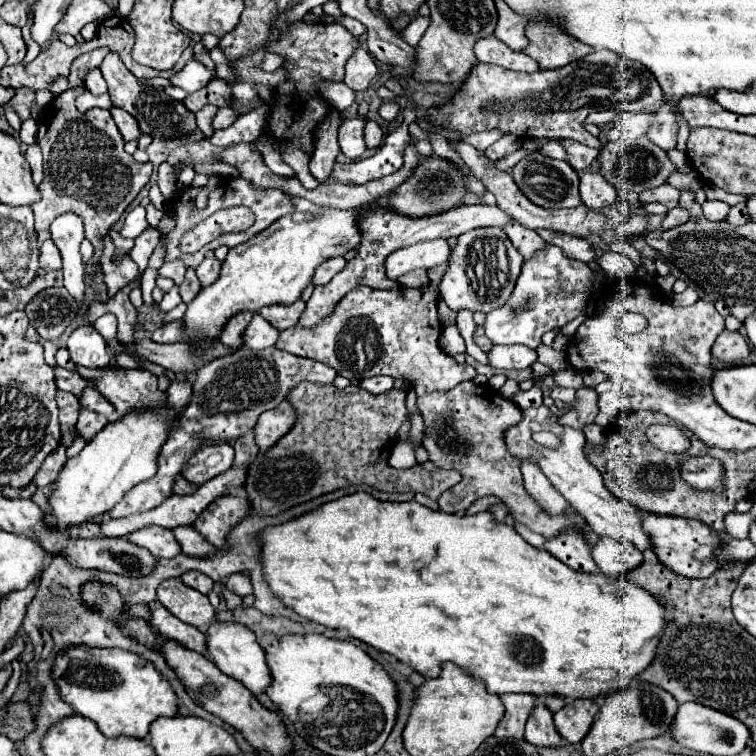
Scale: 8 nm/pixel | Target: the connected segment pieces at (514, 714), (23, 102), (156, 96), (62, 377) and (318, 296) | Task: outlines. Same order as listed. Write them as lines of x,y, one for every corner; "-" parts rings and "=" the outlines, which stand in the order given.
511,692
511,694
501,696
501,702
505,706
505,714
501,718
501,724
495,728
495,736
497,738
523,738
527,716
535,704
533,696
=
19,88
15,90
13,98
7,102
21,120
29,120
31,118
31,106
35,104
35,92
27,90
27,88
=
109,52
101,62
99,70
107,82
113,106
125,108
129,114
133,114
143,132
151,134
153,138
171,138
171,136
183,136
195,130
197,124
195,124
193,112
189,112
181,102
165,96
159,88
143,88
143,84
125,68
125,64
121,64
121,56
117,56
117,52
=
55,366
55,380
59,390
67,390
71,394
81,394
81,390
87,386
87,382
77,372
69,372
61,366
=
475,204
475,206
459,206
453,208
449,212
437,214
437,216
427,216
427,218
407,218
401,216
397,212
391,212
387,208
377,208
377,206
369,206
367,212
363,212
359,226
363,232
363,240
361,246
357,248
359,254
347,262
347,266
333,276
331,282
327,282
325,286
315,286
313,296
307,302
305,312
301,314
301,320
297,322
297,326
303,328
313,328
319,324
319,320
323,320
325,316
333,314
333,308
339,304
339,300
351,292
355,286
371,286
371,288
381,288
381,290
389,290
389,288
397,288
399,282
397,280
389,280
385,276
385,256
389,256
391,252
395,252
397,248
409,246
409,244
417,244
423,240
433,240
433,238
449,238
449,236
459,236
463,232
469,232
473,228
481,228
481,226
505,226
513,222
513,218
503,212
499,206
485,206
485,204

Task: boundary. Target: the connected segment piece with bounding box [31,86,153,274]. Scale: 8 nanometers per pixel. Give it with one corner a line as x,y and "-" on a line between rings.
85,86
67,88
57,94
37,118
37,144
43,152
45,178
37,186
41,200
31,204
35,214
35,230
49,230
51,222
63,212
77,212
85,224
85,238
95,246
93,258
87,262
87,274
95,274
101,258
101,240
111,226
121,218
131,200
149,182
153,164
139,164
125,152
125,140
105,108
91,108
79,112
75,100
85,94

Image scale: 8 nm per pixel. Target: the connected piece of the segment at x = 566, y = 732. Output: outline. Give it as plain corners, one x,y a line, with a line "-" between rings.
573,700
553,716
555,728
569,744
577,744
587,734
597,712
597,700

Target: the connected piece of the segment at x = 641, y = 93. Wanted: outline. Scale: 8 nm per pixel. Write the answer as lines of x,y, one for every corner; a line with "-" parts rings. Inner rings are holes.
595,50
569,66
533,74
511,72
493,64
477,64
463,84
461,94
439,108
429,108
429,120
461,134
501,128
519,138
571,138
599,150
601,142
581,128
587,114
609,108
619,112
651,112
661,100
663,92
645,66
617,56
611,50

